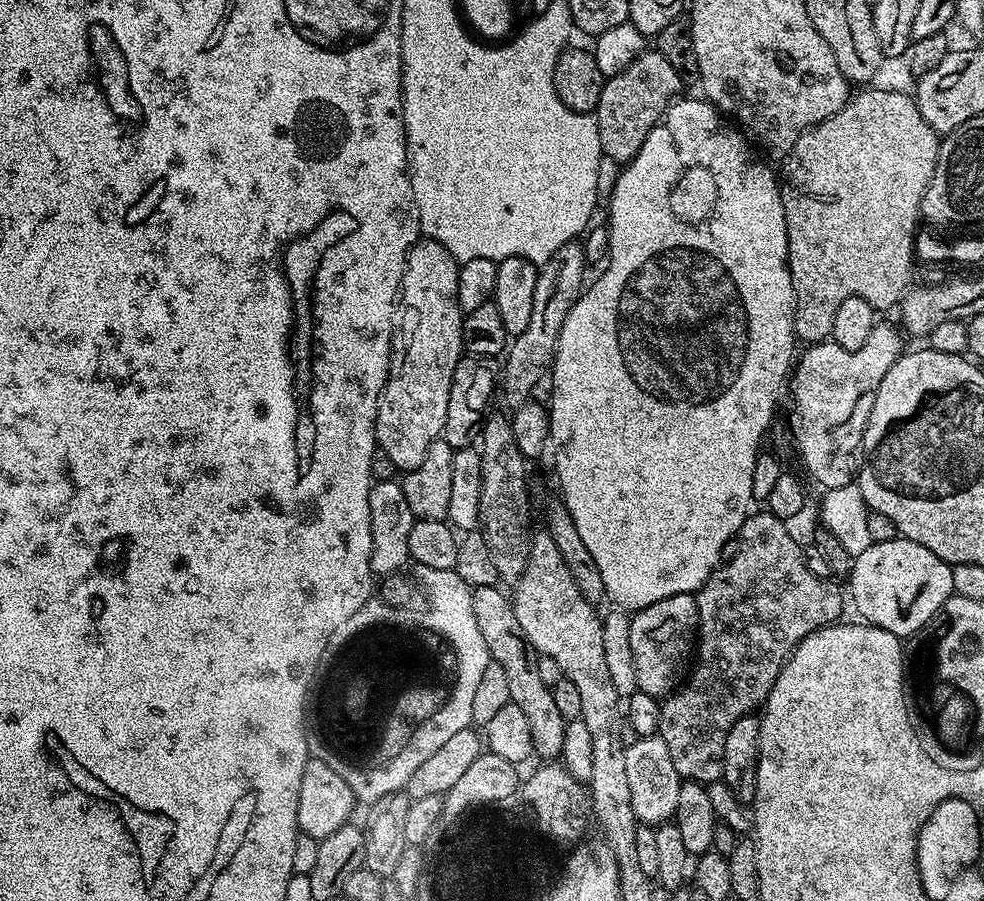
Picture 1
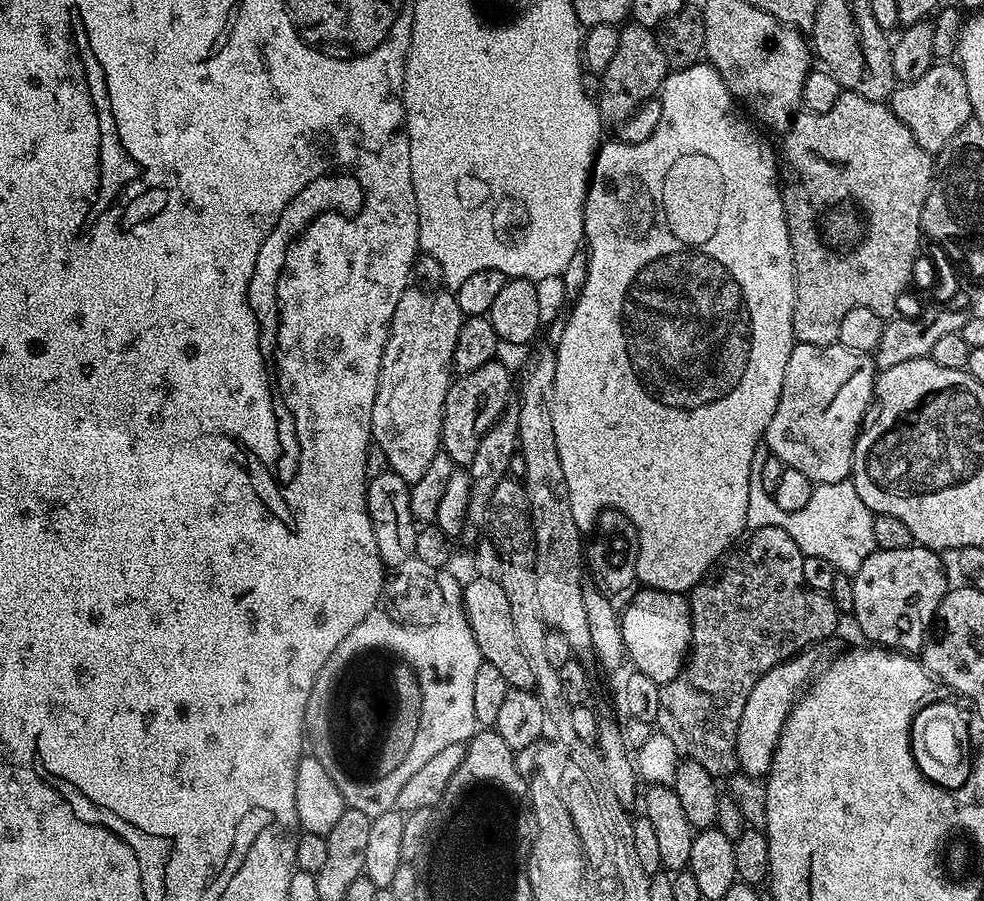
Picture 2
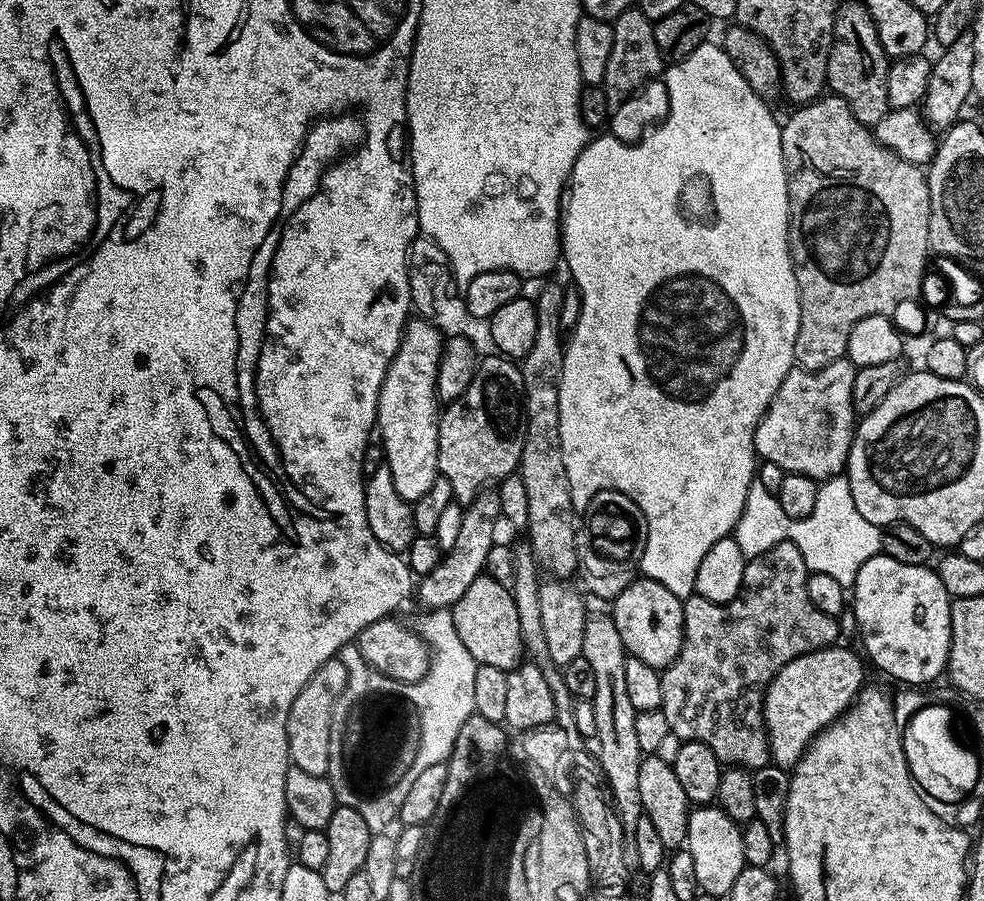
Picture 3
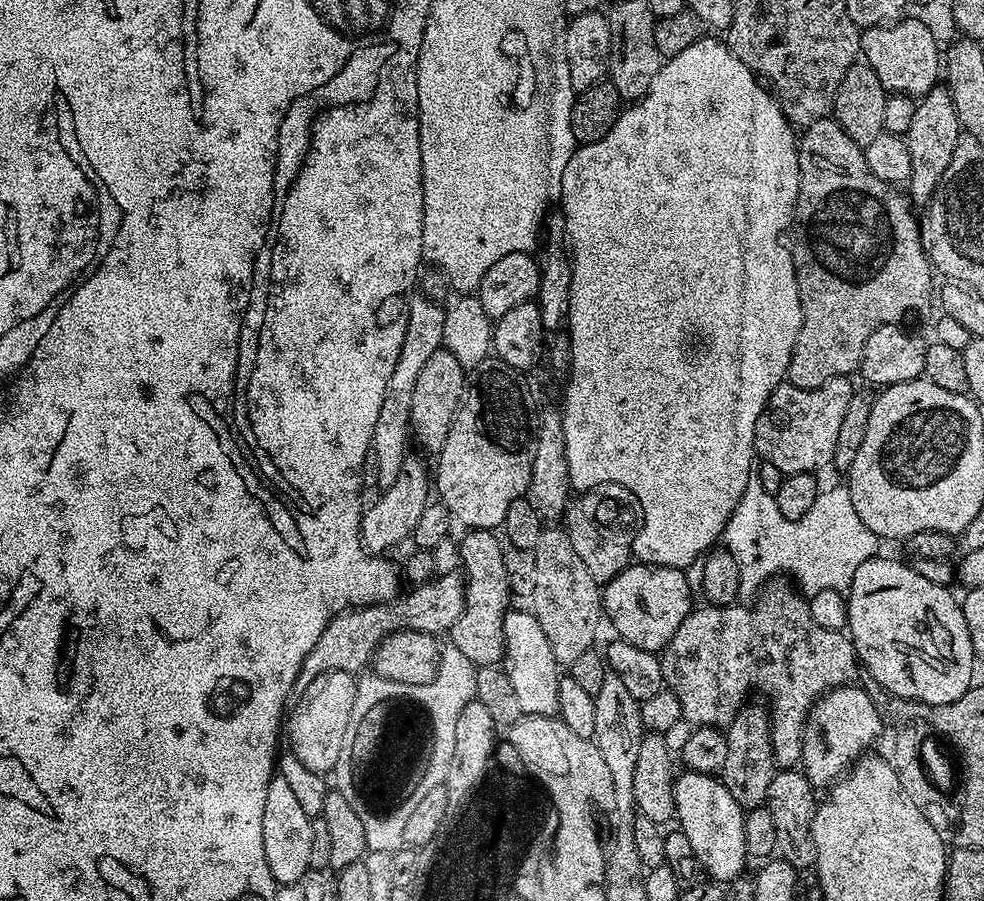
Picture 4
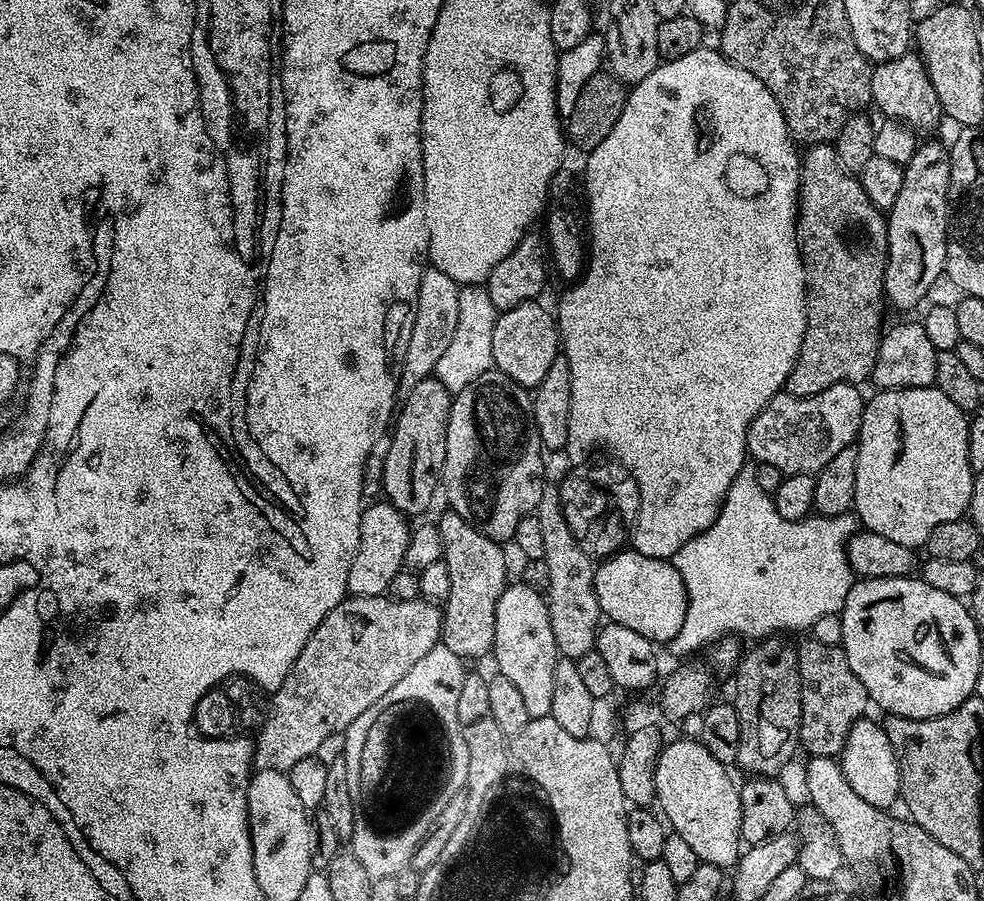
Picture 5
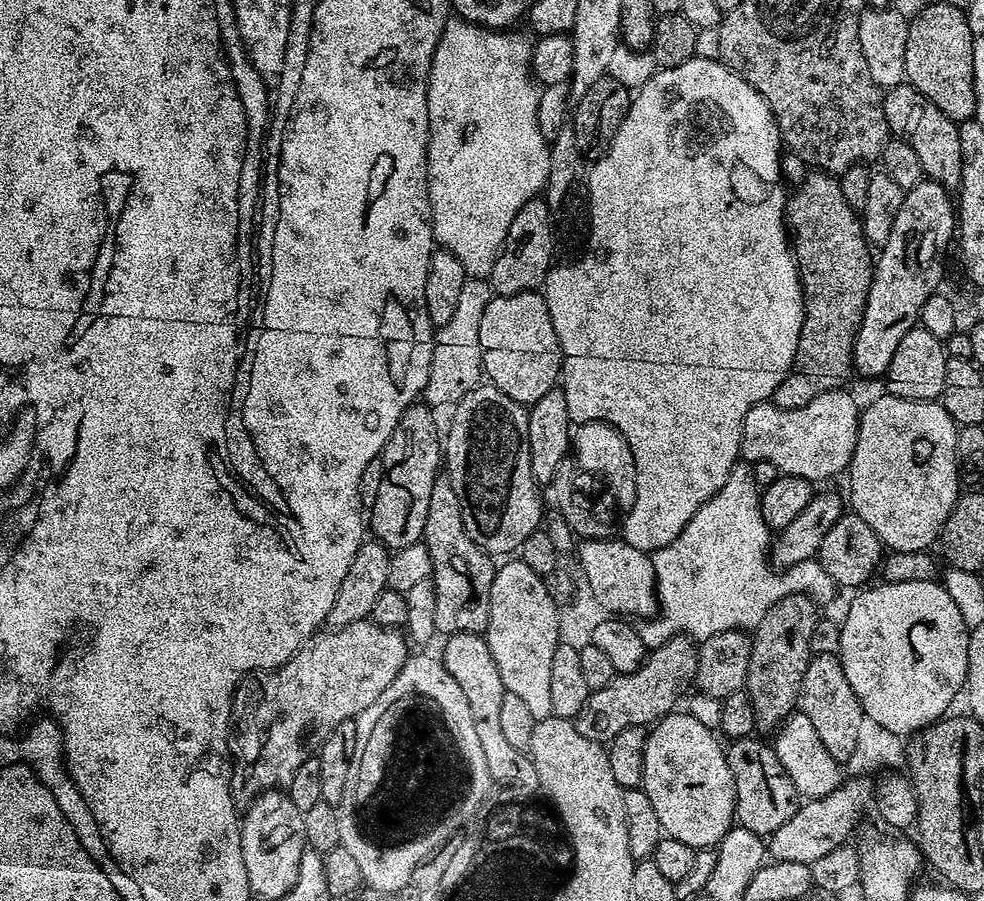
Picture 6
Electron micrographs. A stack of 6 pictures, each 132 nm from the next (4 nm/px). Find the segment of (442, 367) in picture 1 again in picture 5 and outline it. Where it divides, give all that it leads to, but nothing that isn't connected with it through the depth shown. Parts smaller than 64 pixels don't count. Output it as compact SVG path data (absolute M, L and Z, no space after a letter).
M387 502L369 503L360 513L360 541L348 579L349 593L353 596L385 595L394 574L404 568L406 546L411 537L410 520L403 512Z

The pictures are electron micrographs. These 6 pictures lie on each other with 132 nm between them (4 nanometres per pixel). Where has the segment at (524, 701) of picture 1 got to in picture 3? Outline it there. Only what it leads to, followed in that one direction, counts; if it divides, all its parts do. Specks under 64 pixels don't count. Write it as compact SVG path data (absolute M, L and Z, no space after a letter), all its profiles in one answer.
M480 575L467 587L461 600L450 611L454 618L454 630L458 630L458 638L462 638L466 650L470 650L470 658L474 658L477 664L498 666L509 673L525 663L523 634L511 587L496 582L490 575Z

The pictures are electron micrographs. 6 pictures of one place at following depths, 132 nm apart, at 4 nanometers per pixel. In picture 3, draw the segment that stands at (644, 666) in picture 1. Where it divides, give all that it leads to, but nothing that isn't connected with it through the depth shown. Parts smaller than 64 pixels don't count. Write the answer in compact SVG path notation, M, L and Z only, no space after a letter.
M637 578L611 601L610 608L612 621L618 626L618 634L622 634L624 649L629 656L658 670L668 668L674 658L678 658L684 641L684 606L670 590L666 590L666 586Z

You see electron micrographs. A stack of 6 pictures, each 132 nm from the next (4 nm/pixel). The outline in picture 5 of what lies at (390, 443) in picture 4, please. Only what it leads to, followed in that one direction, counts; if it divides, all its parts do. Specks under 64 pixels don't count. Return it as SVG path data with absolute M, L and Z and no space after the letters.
M428 266L420 275L418 286L418 306L414 314L414 330L410 330L410 346L406 346L404 362L398 373L398 388L407 394L425 378L435 373L438 360L453 341L454 330L458 323L458 294L461 285L454 282L442 270Z

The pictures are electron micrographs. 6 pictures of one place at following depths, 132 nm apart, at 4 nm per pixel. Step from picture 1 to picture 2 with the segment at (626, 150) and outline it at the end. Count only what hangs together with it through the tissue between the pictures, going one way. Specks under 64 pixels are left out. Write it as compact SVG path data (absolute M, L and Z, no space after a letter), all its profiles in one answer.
M628 22L620 28L618 50L614 50L614 58L610 66L599 77L601 82L598 107L601 121L605 125L620 124L628 120L636 112L639 104L659 93L664 79L669 74L666 54L662 54L662 46L658 46L655 31L635 22Z

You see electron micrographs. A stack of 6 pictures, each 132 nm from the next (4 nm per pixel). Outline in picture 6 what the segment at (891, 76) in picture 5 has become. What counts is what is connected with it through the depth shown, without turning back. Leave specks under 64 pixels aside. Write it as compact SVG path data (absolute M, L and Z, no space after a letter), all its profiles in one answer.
M905 82L887 89L884 92L884 113L888 123L888 131L897 140L906 141L918 154L918 162L922 162L925 177L938 182L943 188L956 190L962 178L962 138L960 124L946 118L930 98Z

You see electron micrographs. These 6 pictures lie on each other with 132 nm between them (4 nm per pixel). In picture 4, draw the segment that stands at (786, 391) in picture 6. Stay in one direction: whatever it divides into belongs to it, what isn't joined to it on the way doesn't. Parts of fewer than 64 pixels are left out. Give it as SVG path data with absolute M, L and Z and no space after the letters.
M835 118L809 124L803 132L798 140L800 189L790 239L800 291L802 326L794 342L786 380L799 388L817 388L839 376L859 373L866 338L870 338L878 326L900 324L907 312L927 306L934 269L922 239L921 221L919 224L911 212L909 197L899 187L870 174L863 147L852 141Z

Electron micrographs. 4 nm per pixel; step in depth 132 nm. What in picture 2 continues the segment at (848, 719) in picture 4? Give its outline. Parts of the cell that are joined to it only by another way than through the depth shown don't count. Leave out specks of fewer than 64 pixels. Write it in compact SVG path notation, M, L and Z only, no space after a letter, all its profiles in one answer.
M824 646L805 648L796 656L766 670L766 674L754 682L754 690L750 690L750 698L746 698L746 706L742 706L742 719L738 721L736 766L739 771L757 778L767 777L790 710L796 705L797 699L804 695L808 685L824 671L829 660L830 655Z

